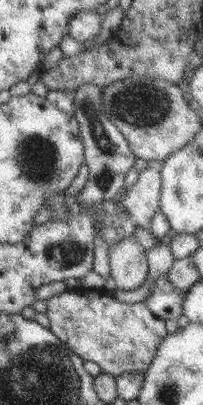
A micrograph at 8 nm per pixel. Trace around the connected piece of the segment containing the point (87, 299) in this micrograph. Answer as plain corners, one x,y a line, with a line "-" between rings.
68,288
46,301
49,330
77,356
96,362
102,373
116,378
127,373
147,372
160,342
168,335
165,321
153,314
145,302
121,302
101,288

